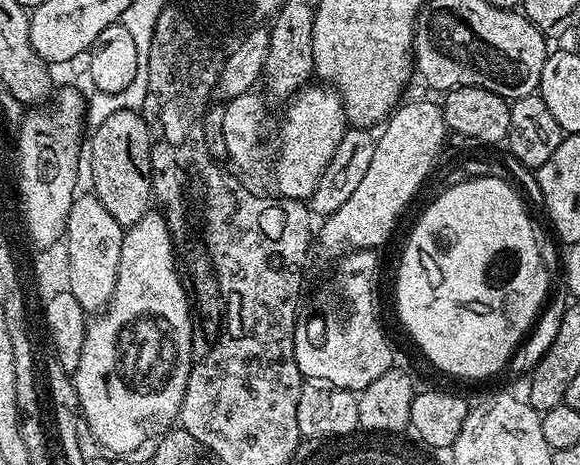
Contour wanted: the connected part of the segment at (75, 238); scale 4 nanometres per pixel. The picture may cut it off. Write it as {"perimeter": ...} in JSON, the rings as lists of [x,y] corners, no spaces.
{"perimeter":[[[94,194],[76,195],[75,200],[72,202],[72,208],[69,210],[67,227],[65,233],[65,249],[68,260],[67,271],[69,272],[69,284],[67,291],[73,294],[73,298],[77,298],[77,302],[81,302],[83,311],[88,314],[98,314],[107,307],[108,302],[113,298],[113,290],[117,286],[117,270],[121,262],[121,242],[123,241],[123,233],[125,231],[124,225],[117,222],[117,218],[113,218],[113,214],[109,214],[109,210],[105,210],[105,206],[101,206],[101,202],[94,196]]]}

